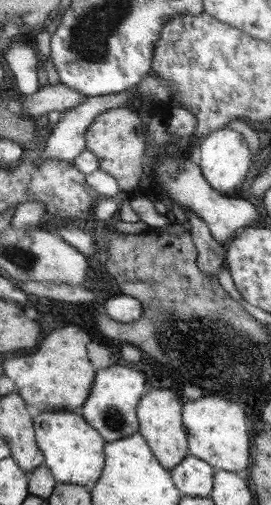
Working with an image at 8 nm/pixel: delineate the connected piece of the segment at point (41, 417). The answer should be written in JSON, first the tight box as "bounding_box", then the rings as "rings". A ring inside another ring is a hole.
{"bounding_box":[33,412,104,487],"rings":[[[36,412],[33,416],[36,440],[44,454],[45,467],[52,472],[60,484],[73,484],[92,487],[103,473],[104,439],[78,412]]]}

